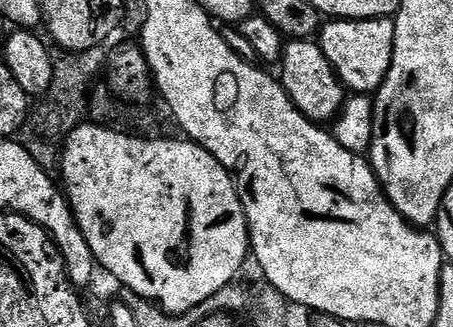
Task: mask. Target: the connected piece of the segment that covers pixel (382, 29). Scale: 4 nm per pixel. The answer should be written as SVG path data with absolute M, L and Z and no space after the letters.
M394 18L335 19L322 24L317 35L319 48L329 57L344 88L351 93L375 93L389 73L395 44Z

